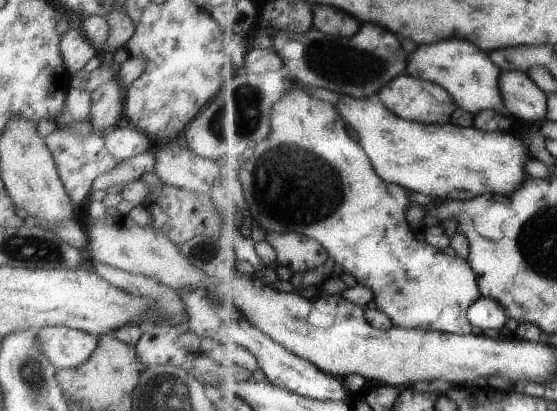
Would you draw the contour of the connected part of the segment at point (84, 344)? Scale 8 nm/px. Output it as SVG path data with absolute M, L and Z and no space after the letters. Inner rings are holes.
M63 326L41 327L37 331L37 344L41 352L58 369L75 368L93 354L100 336Z

